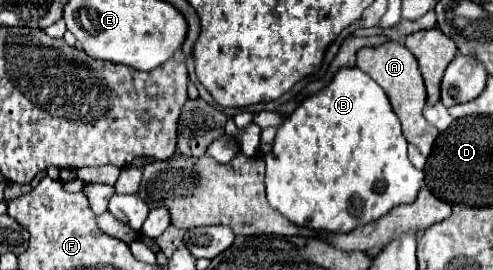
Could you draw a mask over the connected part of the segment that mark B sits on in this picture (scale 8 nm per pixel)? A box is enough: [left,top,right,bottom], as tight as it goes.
[265,68,423,234]

